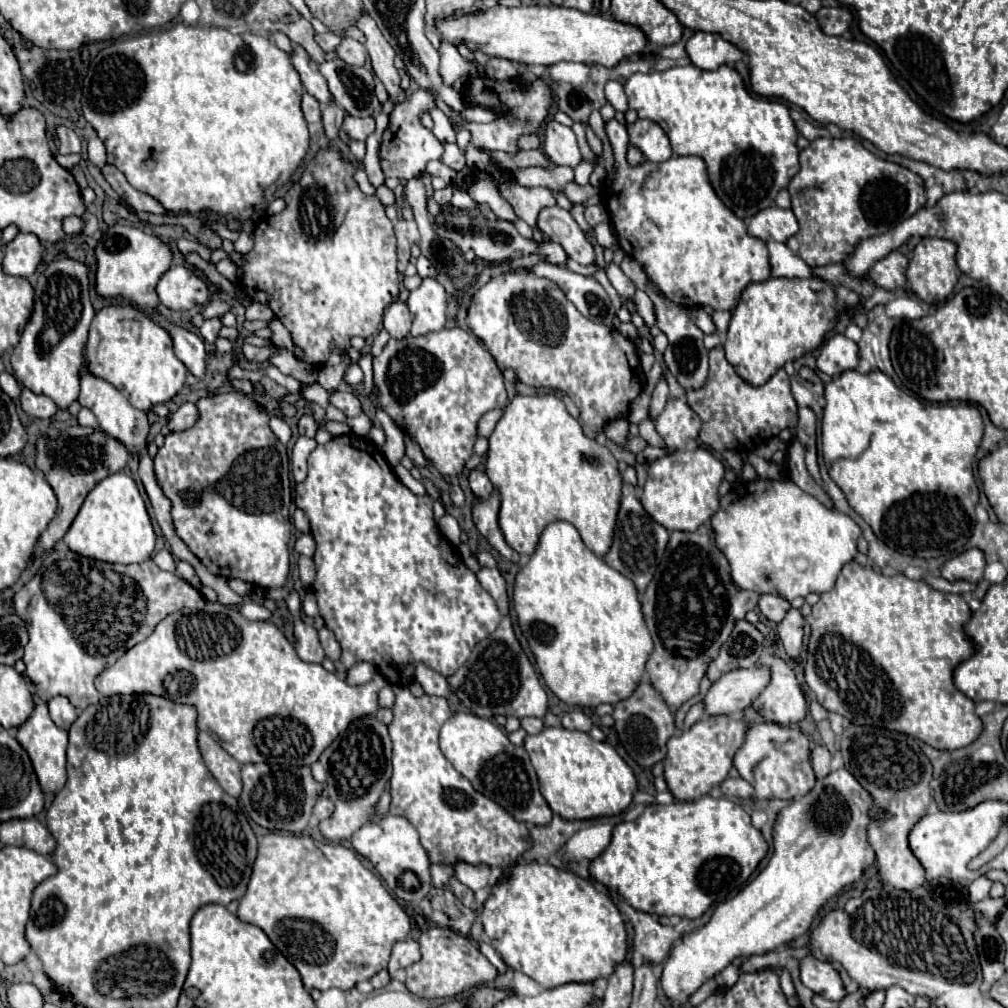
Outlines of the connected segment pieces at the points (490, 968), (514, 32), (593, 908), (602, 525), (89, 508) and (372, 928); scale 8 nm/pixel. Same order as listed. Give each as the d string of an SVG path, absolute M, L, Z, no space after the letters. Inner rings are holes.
M429 928L419 938L421 944L421 960L407 968L407 990L421 998L447 998L457 996L473 986L481 986L485 982L493 982L497 976L497 968L479 952L475 940L453 932L449 928Z
M495 6L481 10L479 14L465 14L461 18L449 16L439 22L437 30L455 46L465 42L469 50L481 48L487 56L501 56L535 66L551 66L557 62L617 66L623 58L631 58L633 54L649 54L647 36L637 26L605 18L601 14L585 14L581 10L561 6Z
M519 864L507 882L491 886L489 898L481 912L487 942L501 954L505 964L539 982L543 988L557 988L569 982L595 982L609 978L625 962L629 952L627 930L619 908L609 896L597 892L591 882L551 864Z
M553 394L515 396L489 436L485 472L501 492L499 526L503 536L519 554L531 556L543 528L557 520L571 522L597 556L609 552L623 478L611 450L583 434L561 398Z
M115 472L101 480L87 494L79 514L63 536L63 542L73 552L101 562L137 564L149 560L155 548L155 532L135 480L125 472Z
M280 830L265 834L259 842L259 854L253 864L247 892L239 902L237 916L243 922L259 926L269 936L269 940L299 970L307 990L317 988L323 994L329 988L339 988L345 992L345 998L371 998L362 996L357 984L371 980L379 970L387 968L393 944L405 940L411 932L411 918L385 890L381 880L361 864L359 853L353 847L347 850L339 844L325 842L317 842L317 846L313 838Z

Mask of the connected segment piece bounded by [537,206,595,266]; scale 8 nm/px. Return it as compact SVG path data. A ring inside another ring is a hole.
M543 208L539 212L537 218L537 226L557 244L563 246L563 250L567 252L567 256L571 256L575 262L579 262L581 266L587 264L595 264L595 252L593 246L589 244L589 240L585 238L585 234L581 232L581 228L577 226L577 222L573 220L573 216L559 208Z

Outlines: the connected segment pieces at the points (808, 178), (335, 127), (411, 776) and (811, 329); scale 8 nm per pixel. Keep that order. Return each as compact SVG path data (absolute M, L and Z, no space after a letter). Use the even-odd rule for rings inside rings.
M817 138L801 150L799 164L801 170L787 186L791 210L799 218L799 234L791 236L787 246L811 268L845 262L861 240L889 232L895 226L895 212L899 224L927 202L917 174L877 158L853 138Z
M333 100L327 102L327 106L323 108L323 126L325 126L327 138L333 140L339 136L339 128L343 124L343 118L345 118L345 112Z
M393 686L395 690L395 706L393 706L393 722L389 724L389 736L393 740L393 776L391 776L391 814L407 818L419 832L421 844L429 854L429 860L433 864L449 864L455 866L459 862L467 862L473 866L487 864L489 868L507 868L513 866L515 860L533 846L533 840L529 836L529 826L525 822L515 822L503 806L499 806L495 800L487 798L485 794L477 792L471 782L459 774L453 764L443 756L439 750L439 730L449 720L451 710L445 698L439 696L413 696L407 686Z
M817 276L811 278L769 278L747 286L727 330L723 344L729 364L737 374L753 384L765 384L787 360L797 360L815 350L823 336L837 326L835 288Z

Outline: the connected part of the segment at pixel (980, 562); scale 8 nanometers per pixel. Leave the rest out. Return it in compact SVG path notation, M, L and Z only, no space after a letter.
M971 548L945 562L941 568L941 576L949 582L967 580L971 584L977 584L983 578L983 570L985 570L985 554L979 548Z

